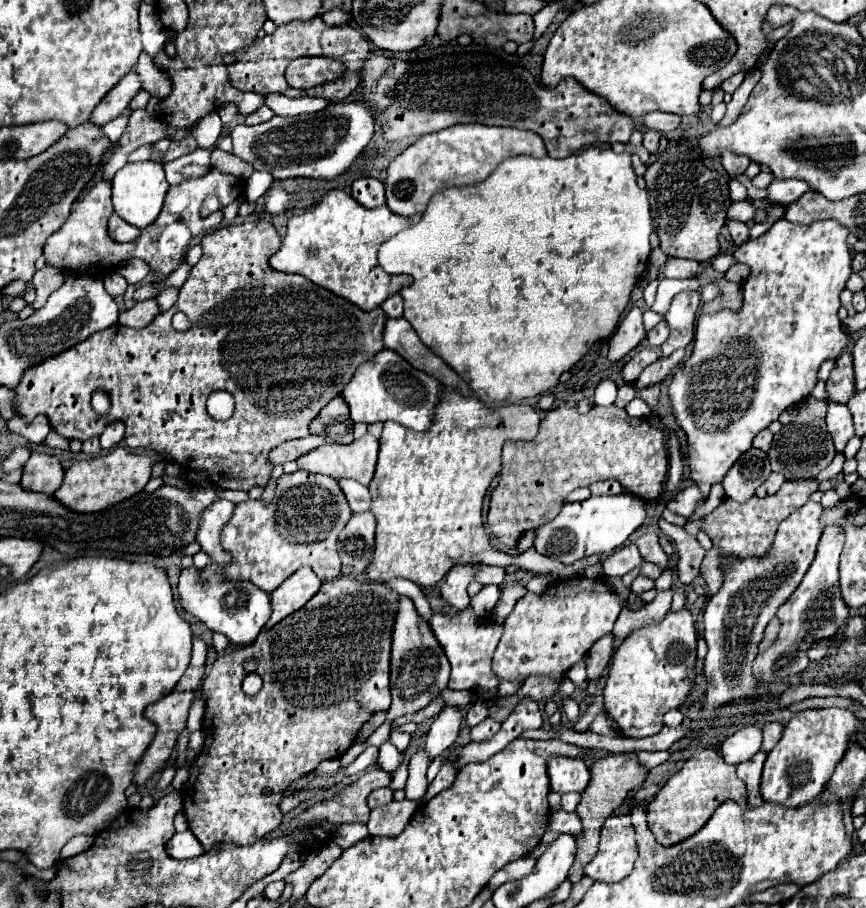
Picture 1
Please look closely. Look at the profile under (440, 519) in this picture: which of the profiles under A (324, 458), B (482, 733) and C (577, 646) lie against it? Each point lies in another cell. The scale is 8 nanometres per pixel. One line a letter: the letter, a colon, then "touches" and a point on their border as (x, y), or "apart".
A: touches (376, 462)
B: apart
C: touches (568, 580)

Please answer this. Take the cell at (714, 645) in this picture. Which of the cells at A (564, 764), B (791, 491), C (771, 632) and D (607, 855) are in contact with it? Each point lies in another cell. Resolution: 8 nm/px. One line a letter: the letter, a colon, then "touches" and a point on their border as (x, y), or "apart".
A: apart
B: touches (754, 555)
C: touches (762, 635)
D: apart

